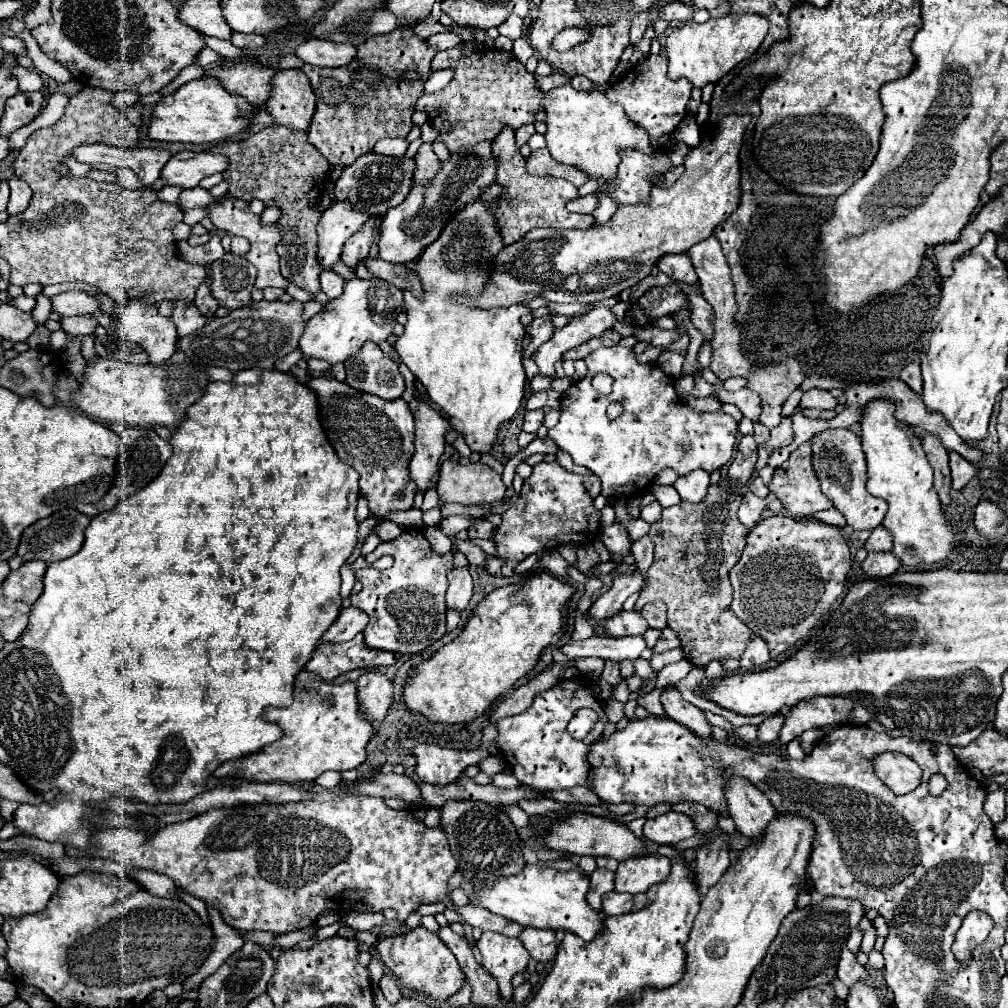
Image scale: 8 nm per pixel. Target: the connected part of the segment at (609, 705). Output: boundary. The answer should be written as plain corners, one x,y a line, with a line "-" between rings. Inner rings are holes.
610,698
604,702
604,712
606,712
610,722
620,722
620,718
624,718
624,704

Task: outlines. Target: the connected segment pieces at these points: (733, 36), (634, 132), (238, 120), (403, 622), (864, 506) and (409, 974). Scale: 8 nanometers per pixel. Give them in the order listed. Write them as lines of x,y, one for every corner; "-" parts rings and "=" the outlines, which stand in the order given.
728,14
724,18
710,18
704,24
688,22
684,28
672,30
664,38
668,56
668,78
686,78
694,88
704,88
706,84
716,84
742,60
750,58
768,34
768,22
756,18
754,14
=
560,86
544,96
544,108
548,116
546,142
552,158
560,164
576,166
592,180
616,180
622,150
654,154
646,130
632,122
624,108
620,104
612,104
602,92
580,92
572,86
=
198,78
180,86
174,94
164,96
152,112
148,136
162,142
184,144
214,144
230,140
232,136
246,132
254,118
252,104
240,94
230,94
216,78
=
408,528
396,540
378,544
378,548
366,556
366,562
372,564
382,556
392,556
394,566
388,570
356,570
356,578
362,582
362,590
350,596
350,604
364,610
370,618
364,630
364,642
370,648
396,654
418,654
424,648
432,646
436,640
440,640
446,632
446,574
454,568
454,554
436,554
420,530
=
826,430
812,438
814,470
818,474
822,492
828,496
832,506
844,516
846,524
854,530
874,530
886,516
886,502
872,496
866,490
866,460
860,446
860,438
852,430
=
424,926
414,928
406,936
390,936
380,940
376,946
380,962
390,970
394,978
398,978
406,988
424,992
426,996
444,1002
452,994
456,994
464,986
464,972
456,960
456,956
446,948
446,944
438,938
438,934
428,932

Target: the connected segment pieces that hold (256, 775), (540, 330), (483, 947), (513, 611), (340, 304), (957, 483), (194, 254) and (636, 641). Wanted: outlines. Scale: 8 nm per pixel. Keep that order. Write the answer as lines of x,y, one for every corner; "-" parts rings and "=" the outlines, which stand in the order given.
302,670
294,682
294,702
288,708
266,708
264,720
282,728
282,738
264,746
260,752
224,762
214,778
240,776
246,782
312,782
326,770
352,770
366,760
366,744
374,734
374,726
360,722
356,714
356,684
346,682
332,686
318,674
=
542,316
542,318
534,318
532,324
526,328
526,334
530,336
528,346
524,348
524,356
532,356
544,342
548,342
548,338
552,338
554,330
552,330
552,322
550,316
=
484,932
478,940
482,966
496,978
500,994
507,1002
512,1000
512,976
524,972
530,960
528,950
520,938
508,938
498,932
=
548,572
534,574
524,584
510,584
490,592
474,608
462,634
456,640
442,646
438,652
434,652
428,660
420,662
408,676
404,684
404,700
408,710
426,716
430,722
444,722
444,724
464,724
482,716
500,694
508,692
522,676
526,676
536,666
546,646
556,644
562,638
564,634
562,608
566,602
570,602
574,592
576,588
572,584
566,584
550,576
=
378,278
348,280
342,296
330,300
322,312
306,322
306,330
300,338
300,350
304,352
304,358
320,358
330,364
340,364
356,354
366,340
384,342
394,332
402,302
402,290
388,286
388,282
380,282
=
950,452
950,470
952,470
952,488
954,490
962,490
978,474
978,468
956,452
=
212,234
212,238
202,246
192,247
187,240
178,241
178,256
184,262
192,262
192,264
200,264
200,266
208,266
212,260
218,260
220,256
224,256
224,248
220,244
220,236
=
592,636
588,640
570,640
560,648
562,654
568,658
580,656
598,656
598,658
612,658
620,660
636,660
638,654
646,648
642,636
628,636
628,638
612,638
612,636

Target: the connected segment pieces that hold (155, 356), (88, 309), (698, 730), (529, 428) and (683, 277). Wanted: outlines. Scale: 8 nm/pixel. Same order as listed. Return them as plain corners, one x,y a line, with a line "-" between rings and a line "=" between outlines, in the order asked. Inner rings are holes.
132,300
124,306
124,314
118,322
118,336
136,342
146,354
150,366
162,366
176,352
176,326
158,314
158,308
=
81,291
62,292
58,296
52,296
50,302
52,310
60,316
92,314
99,310
98,301
=
666,688
662,692
662,706
664,706
664,712
670,720
686,726
692,734
696,734
698,738
712,738
712,728
704,716
702,710
698,710
696,706
688,704
678,690
672,690
672,688
=
532,410
532,412
526,412
524,416
524,430
526,432
536,432
540,426
542,426
542,420
544,420
544,412
542,410
=
670,254
668,258
660,258
658,270
662,270
666,276
670,276
676,282
698,284
698,278
688,254

